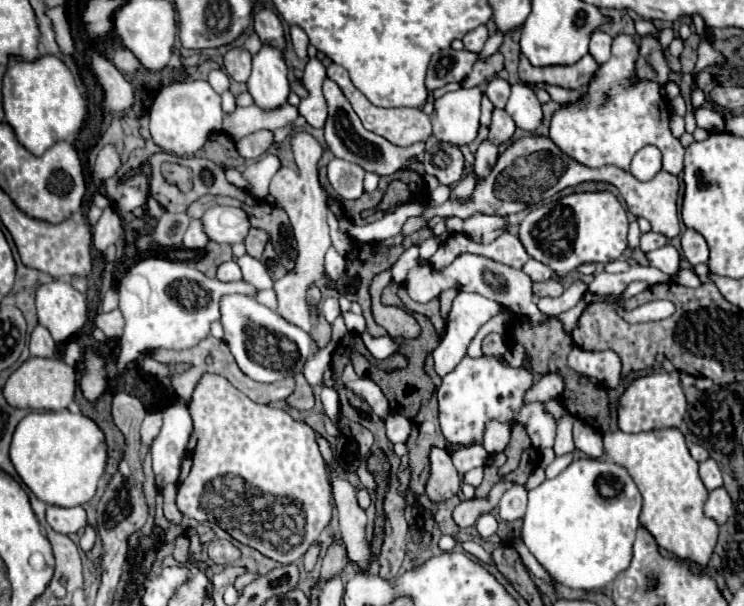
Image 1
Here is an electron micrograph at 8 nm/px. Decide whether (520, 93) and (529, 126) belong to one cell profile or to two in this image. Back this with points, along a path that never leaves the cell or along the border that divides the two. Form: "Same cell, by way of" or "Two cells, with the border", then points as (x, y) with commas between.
Same cell, by way of (521, 110)

